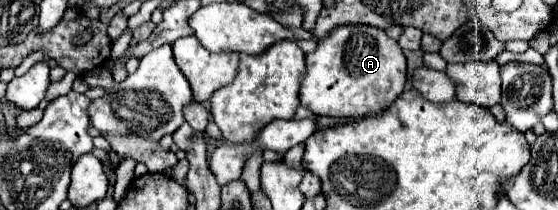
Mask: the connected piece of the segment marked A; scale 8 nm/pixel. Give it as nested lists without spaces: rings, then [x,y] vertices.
[[[336,27],[318,41],[312,53],[306,53],[306,75],[300,87],[300,105],[310,109],[314,115],[326,115],[334,119],[350,119],[378,113],[394,103],[394,99],[404,91],[406,83],[406,57],[398,41],[390,39],[386,31],[378,27]]]

